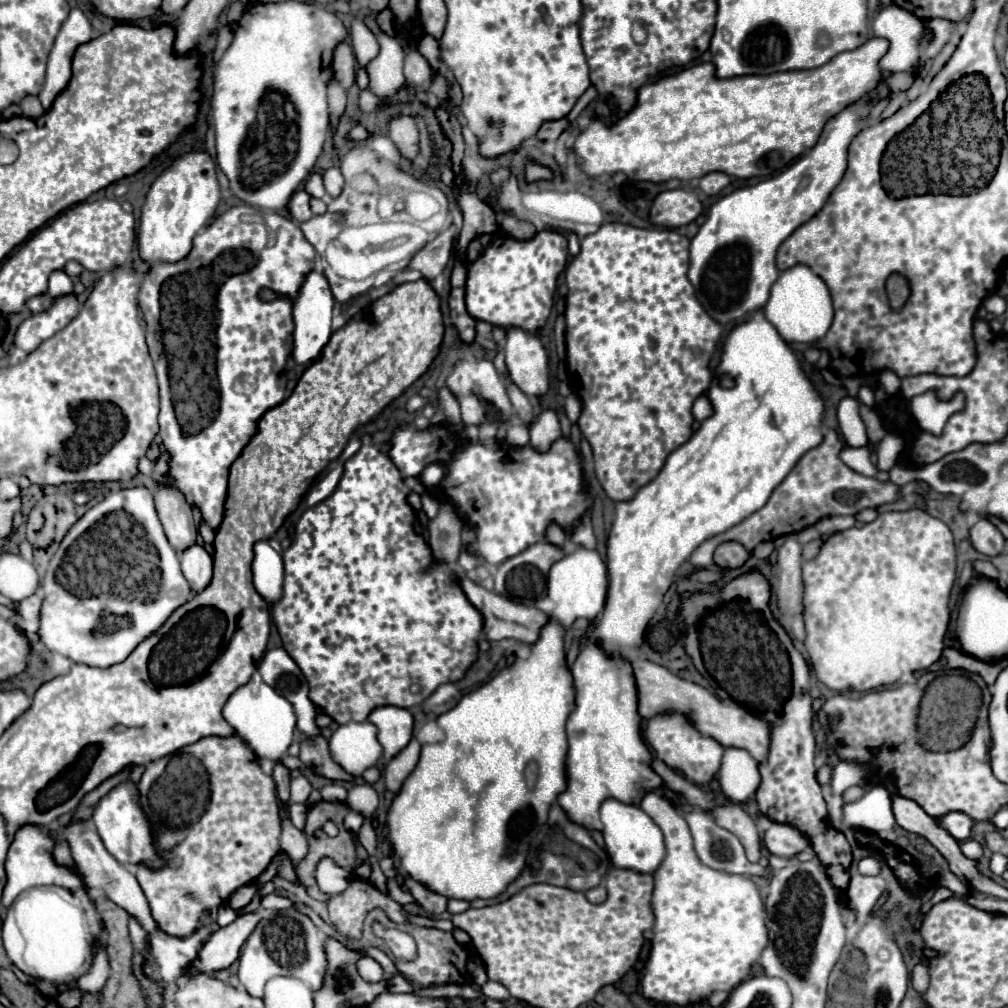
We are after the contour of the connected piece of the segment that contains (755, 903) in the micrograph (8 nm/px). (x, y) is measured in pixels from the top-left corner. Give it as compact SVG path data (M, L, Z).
M650 792L648 796L644 796L640 808L662 830L666 846L666 856L652 874L654 926L652 926L651 950L642 974L642 996L646 1000L654 1000L656 1004L688 1006L708 998L716 990L730 992L742 980L746 980L746 976L752 970L752 964L758 962L762 950L768 946L766 908L760 890L754 884L754 880L748 876L728 874L704 866L694 850L692 834L686 820L662 796Z

